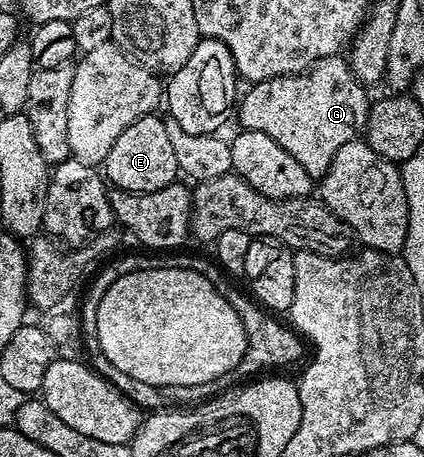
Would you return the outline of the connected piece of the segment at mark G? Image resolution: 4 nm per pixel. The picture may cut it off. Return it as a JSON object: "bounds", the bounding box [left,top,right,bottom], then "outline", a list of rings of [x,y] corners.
{"bounds":[237,57,372,180],"outline":[[[346,57],[320,58],[310,70],[302,74],[286,74],[261,80],[248,85],[246,89],[237,102],[238,125],[245,130],[273,136],[273,140],[277,140],[277,144],[281,144],[281,148],[285,148],[285,152],[297,160],[297,164],[304,166],[312,180],[322,180],[325,172],[329,172],[329,164],[333,164],[333,156],[337,156],[345,144],[356,141],[366,131],[372,99],[367,98],[368,87],[355,79],[351,63]]]}

